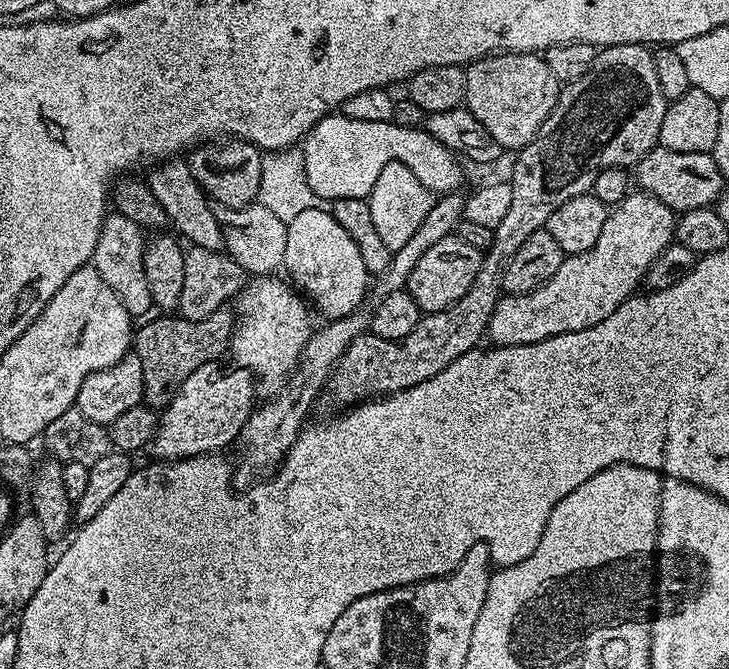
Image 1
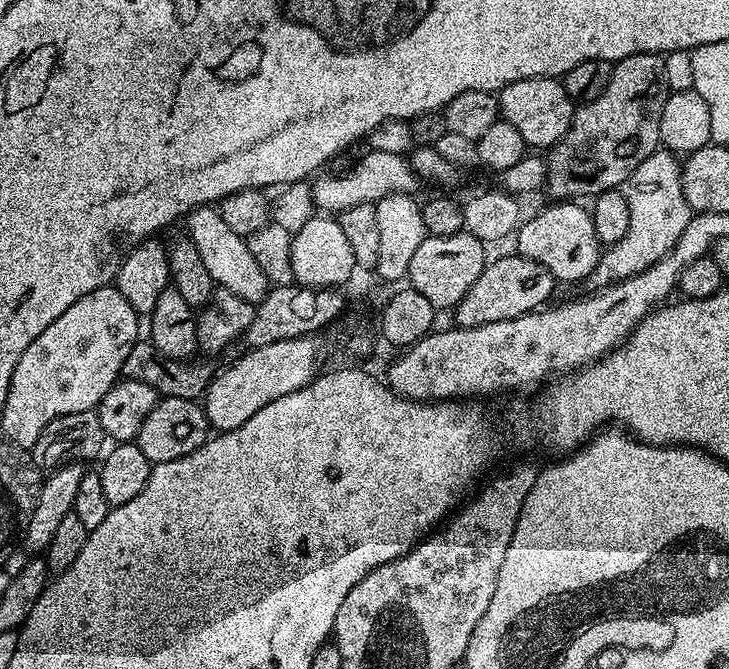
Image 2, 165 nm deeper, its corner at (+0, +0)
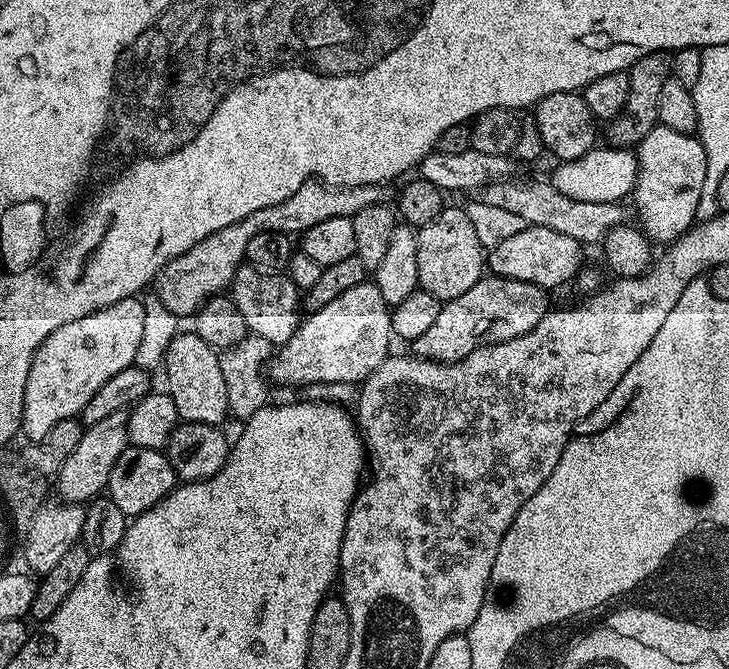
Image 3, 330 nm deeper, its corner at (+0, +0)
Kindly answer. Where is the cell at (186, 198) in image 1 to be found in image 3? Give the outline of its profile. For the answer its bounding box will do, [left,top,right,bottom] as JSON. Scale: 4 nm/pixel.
[230,262,302,346]

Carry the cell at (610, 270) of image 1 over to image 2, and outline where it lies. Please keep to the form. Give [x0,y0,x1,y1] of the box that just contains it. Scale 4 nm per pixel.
[586,150,693,289]

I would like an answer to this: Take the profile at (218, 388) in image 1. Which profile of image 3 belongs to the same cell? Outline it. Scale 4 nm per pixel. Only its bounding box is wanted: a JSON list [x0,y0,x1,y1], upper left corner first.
[266,282,394,386]

